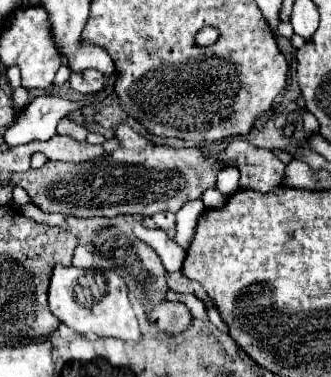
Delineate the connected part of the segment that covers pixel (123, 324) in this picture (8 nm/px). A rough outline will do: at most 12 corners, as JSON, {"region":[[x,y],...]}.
{"region":[[55,266],[51,312],[77,334],[141,338],[113,270]]}

